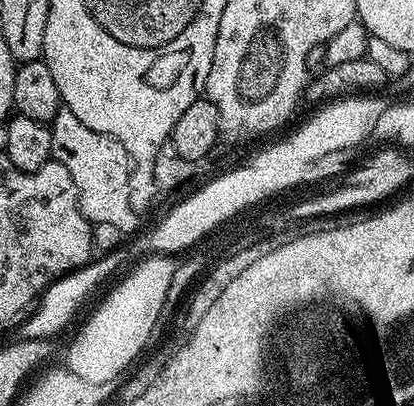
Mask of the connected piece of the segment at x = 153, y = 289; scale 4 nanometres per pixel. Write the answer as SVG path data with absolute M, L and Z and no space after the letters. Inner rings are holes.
M161 253L140 262L102 301L80 329L80 346L72 345L66 367L93 384L112 383L145 347L157 323L179 262Z

